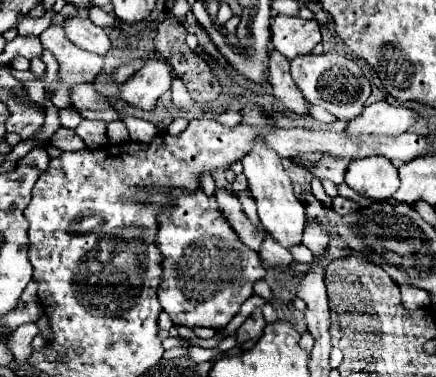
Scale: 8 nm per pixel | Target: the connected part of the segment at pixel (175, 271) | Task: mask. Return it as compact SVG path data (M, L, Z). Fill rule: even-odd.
M176 191L176 195L178 199L170 205L170 209L166 209L158 217L160 231L156 235L156 243L160 245L160 251L164 255L164 273L158 291L158 301L176 327L222 329L238 313L240 305L254 293L252 291L254 281L262 279L266 271L262 267L258 253L248 249L244 243L240 243L232 227L218 211L214 197L206 197L202 191L196 191L194 195L184 195Z

